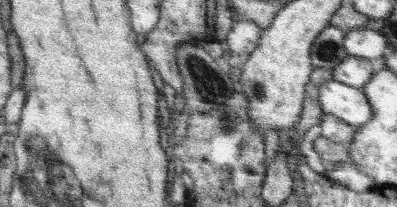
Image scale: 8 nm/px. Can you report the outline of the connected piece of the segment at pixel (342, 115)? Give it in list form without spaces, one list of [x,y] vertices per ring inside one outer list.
[[[330,79],[318,86],[319,105],[324,115],[338,117],[356,128],[371,121],[374,116],[371,102],[362,88]]]

